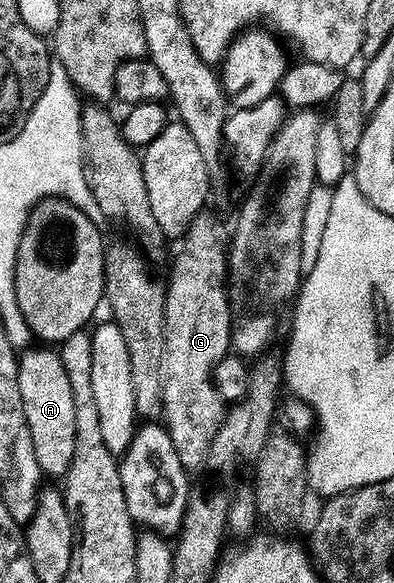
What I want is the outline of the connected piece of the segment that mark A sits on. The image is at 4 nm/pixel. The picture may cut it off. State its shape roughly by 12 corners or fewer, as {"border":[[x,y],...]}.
{"border":[[62,354],[17,362],[23,415],[46,478],[75,455],[75,399]]}

